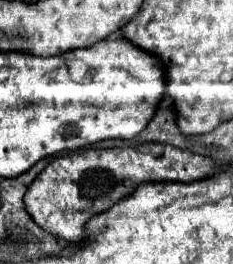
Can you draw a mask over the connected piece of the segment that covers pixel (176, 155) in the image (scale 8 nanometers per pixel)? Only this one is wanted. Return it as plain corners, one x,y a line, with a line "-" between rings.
143,143
137,147
115,149
85,149
79,153
53,159
31,181
25,191
23,203
33,221
51,235
59,235
71,243
81,241
85,235
85,223
101,211
113,207
121,197
133,193
139,183
147,181
187,181
209,177
216,171
213,159
181,151
165,143

